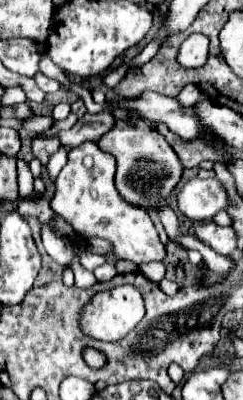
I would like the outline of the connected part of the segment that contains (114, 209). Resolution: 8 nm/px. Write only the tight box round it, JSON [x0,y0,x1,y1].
[51,142,165,266]

